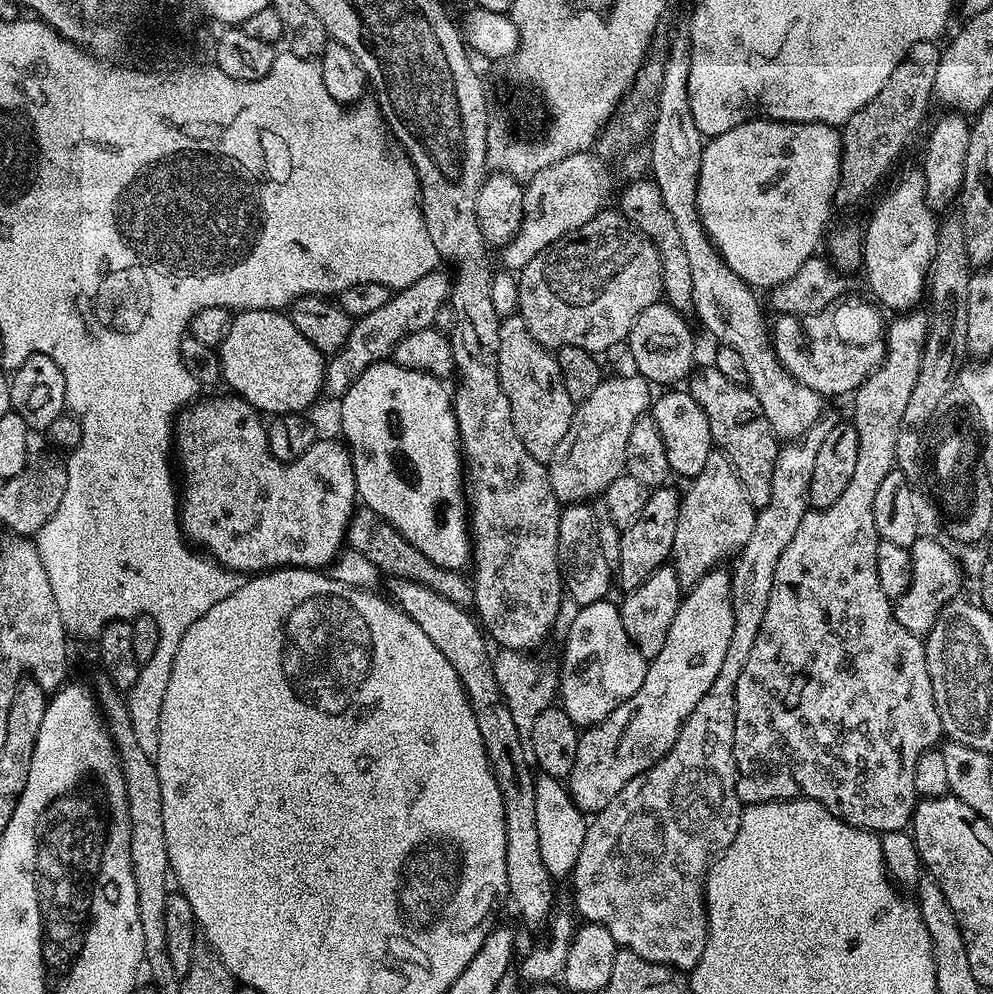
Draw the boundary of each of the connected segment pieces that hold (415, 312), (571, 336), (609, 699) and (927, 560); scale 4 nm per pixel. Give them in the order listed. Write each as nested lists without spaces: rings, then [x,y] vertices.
[[[437,270],[418,278],[410,286],[393,291],[392,296],[386,302],[386,306],[372,311],[370,314],[359,317],[353,323],[350,330],[350,338],[342,346],[342,350],[331,353],[324,369],[324,392],[339,398],[350,390],[350,386],[370,366],[387,360],[396,346],[407,335],[414,331],[426,330],[433,327],[437,322],[436,311],[447,305],[450,300],[450,276],[443,270]]]
[[[602,210],[586,226],[578,226],[558,242],[554,242],[542,254],[530,258],[530,262],[518,273],[518,314],[526,322],[526,330],[542,347],[559,350],[566,346],[578,346],[593,354],[601,354],[616,343],[627,341],[635,320],[647,307],[661,299],[662,270],[656,244],[638,231],[625,216],[615,211]]]
[[[605,598],[585,604],[577,611],[566,633],[564,661],[558,671],[558,700],[565,714],[578,726],[602,722],[622,702],[638,694],[642,678],[646,678],[648,661],[638,654],[622,626],[620,609]]]
[[[922,534],[912,543],[912,581],[899,600],[895,601],[894,611],[898,622],[906,630],[917,634],[926,634],[934,626],[940,612],[947,604],[961,595],[960,587],[964,576],[960,573],[960,564],[952,557],[952,552],[944,544],[939,544],[934,537]]]

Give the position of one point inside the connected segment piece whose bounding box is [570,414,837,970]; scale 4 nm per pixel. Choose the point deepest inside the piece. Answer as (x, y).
(641, 871)

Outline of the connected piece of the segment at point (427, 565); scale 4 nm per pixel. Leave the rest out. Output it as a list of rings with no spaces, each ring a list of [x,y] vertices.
[[[360,506],[352,513],[346,544],[351,551],[370,558],[370,562],[374,562],[374,566],[379,568],[385,577],[413,580],[442,594],[442,598],[450,598],[450,602],[465,606],[474,605],[472,582],[463,571],[430,562],[430,558],[426,558],[426,554],[422,554],[418,546],[410,546],[410,542],[406,542],[406,538],[402,538],[402,534],[398,534],[394,526],[390,526],[390,522],[386,522],[374,510]]]

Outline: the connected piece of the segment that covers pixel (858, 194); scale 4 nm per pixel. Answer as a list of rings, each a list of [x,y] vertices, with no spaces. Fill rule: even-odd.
[[[931,40],[914,42],[910,50],[894,66],[894,74],[886,86],[858,114],[854,114],[842,126],[840,134],[840,181],[832,199],[837,209],[852,208],[860,204],[880,183],[884,175],[896,164],[896,159],[908,144],[908,139],[920,128],[928,103],[933,103],[934,74],[938,74],[941,49]]]

